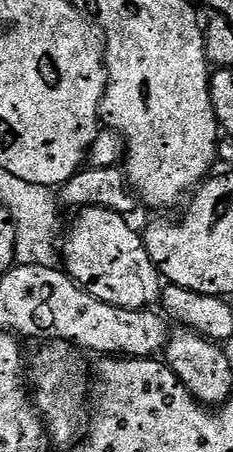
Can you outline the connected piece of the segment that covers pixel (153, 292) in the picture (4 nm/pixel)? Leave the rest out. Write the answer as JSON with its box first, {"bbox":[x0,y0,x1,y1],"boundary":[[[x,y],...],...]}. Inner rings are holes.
{"bbox":[64,207,162,310],"boundary":[[[101,207],[81,208],[68,239],[64,245],[64,270],[80,287],[96,300],[118,308],[145,310],[153,306],[160,297],[162,276],[154,265],[149,251],[145,249],[143,236],[134,231],[124,215]]]}

